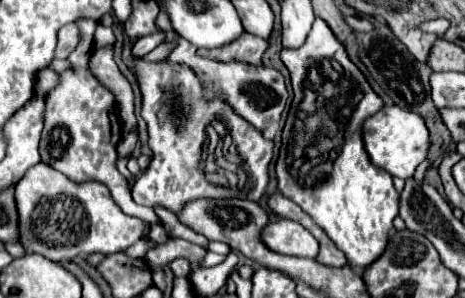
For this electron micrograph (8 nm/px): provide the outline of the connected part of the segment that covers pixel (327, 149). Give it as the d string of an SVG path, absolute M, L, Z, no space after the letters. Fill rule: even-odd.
M320 17L314 21L310 35L300 49L282 51L282 61L290 71L294 99L288 111L280 155L274 165L278 191L298 203L302 211L308 213L328 233L334 245L346 255L350 269L364 273L364 269L384 253L392 219L398 215L398 191L392 185L392 177L384 169L378 169L370 163L360 137L364 119L382 109L384 103L370 89L364 75L348 59L344 45L334 37L330 27Z

